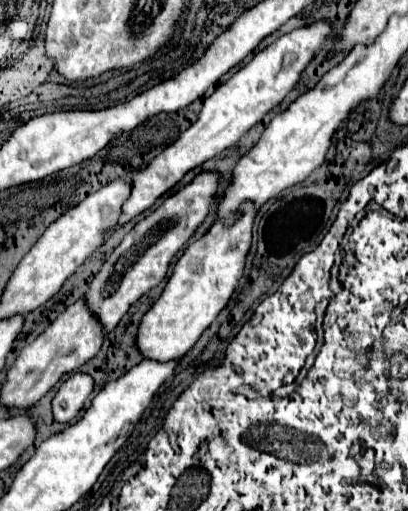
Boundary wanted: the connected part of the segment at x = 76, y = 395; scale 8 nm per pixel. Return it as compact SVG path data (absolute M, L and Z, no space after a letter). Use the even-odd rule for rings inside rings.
M71 375L53 397L53 419L59 423L71 423L83 409L91 391L93 379L89 375Z

